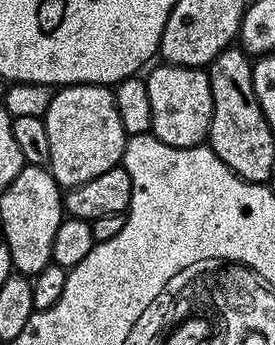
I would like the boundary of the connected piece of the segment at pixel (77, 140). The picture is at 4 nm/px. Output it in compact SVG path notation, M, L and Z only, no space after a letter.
M62 86L53 93L49 108L43 115L46 137L50 140L50 160L47 169L52 171L54 180L61 188L71 188L110 172L110 168L121 165L124 160L126 135L122 120L118 120L115 93L106 86Z

